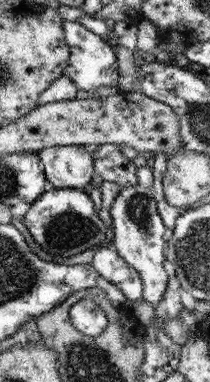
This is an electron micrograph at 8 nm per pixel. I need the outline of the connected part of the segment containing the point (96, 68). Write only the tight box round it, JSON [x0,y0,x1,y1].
[63,21,120,96]

